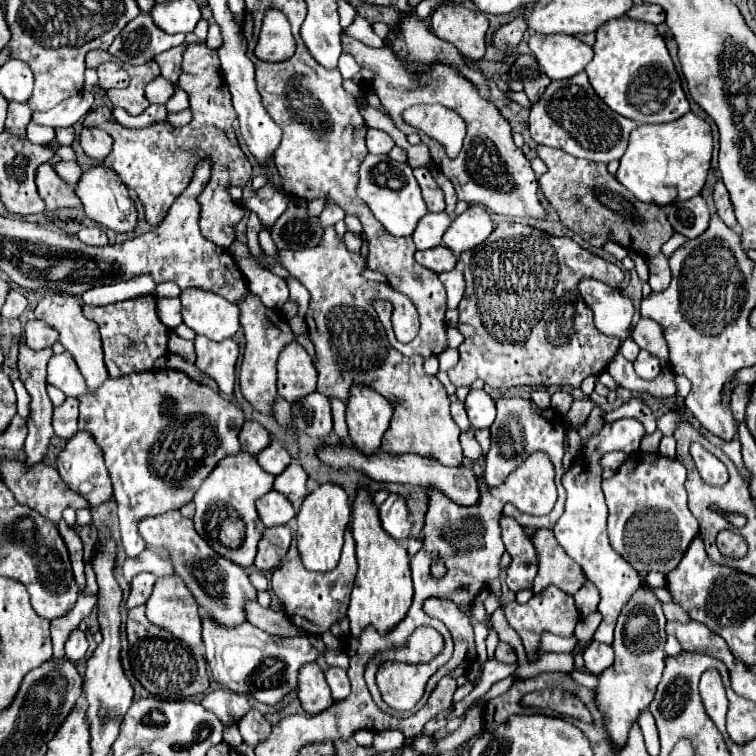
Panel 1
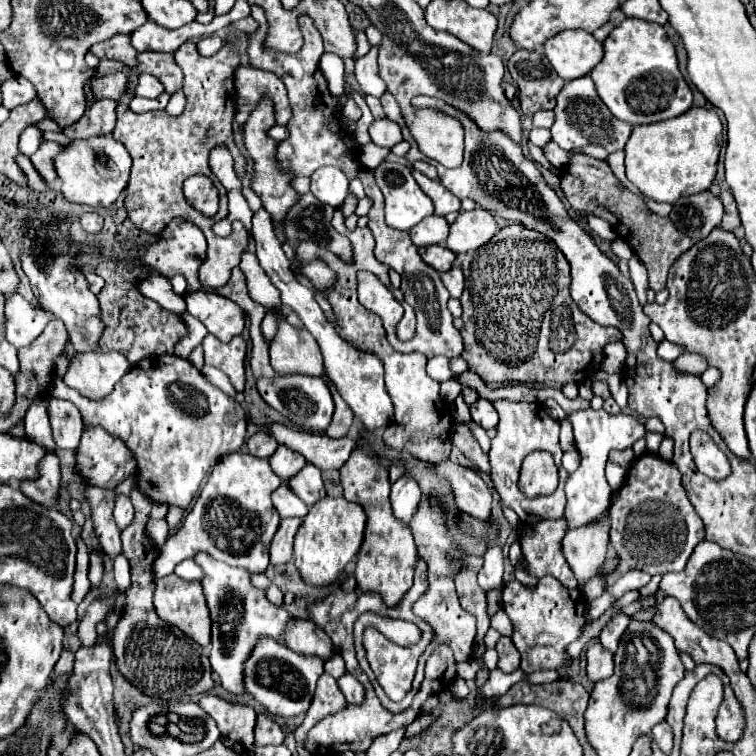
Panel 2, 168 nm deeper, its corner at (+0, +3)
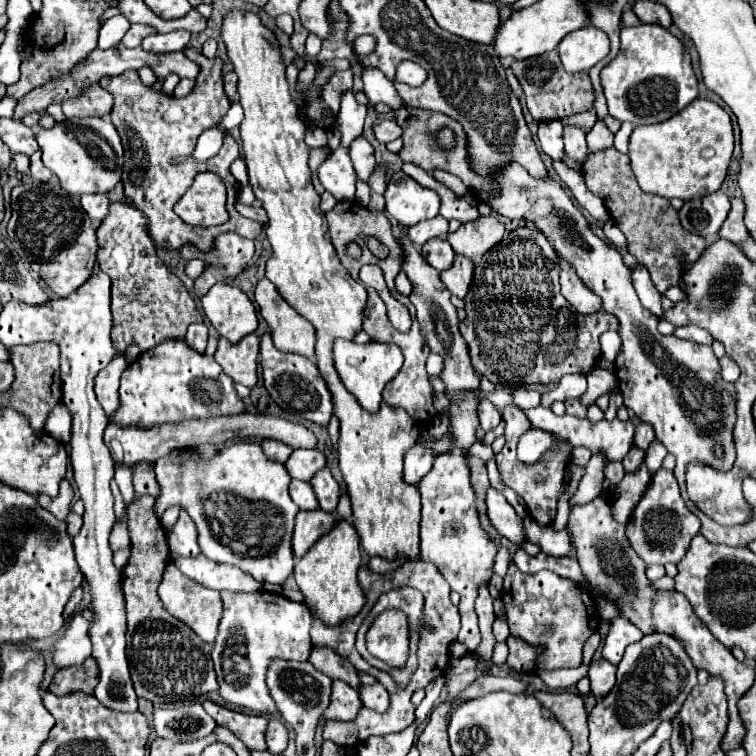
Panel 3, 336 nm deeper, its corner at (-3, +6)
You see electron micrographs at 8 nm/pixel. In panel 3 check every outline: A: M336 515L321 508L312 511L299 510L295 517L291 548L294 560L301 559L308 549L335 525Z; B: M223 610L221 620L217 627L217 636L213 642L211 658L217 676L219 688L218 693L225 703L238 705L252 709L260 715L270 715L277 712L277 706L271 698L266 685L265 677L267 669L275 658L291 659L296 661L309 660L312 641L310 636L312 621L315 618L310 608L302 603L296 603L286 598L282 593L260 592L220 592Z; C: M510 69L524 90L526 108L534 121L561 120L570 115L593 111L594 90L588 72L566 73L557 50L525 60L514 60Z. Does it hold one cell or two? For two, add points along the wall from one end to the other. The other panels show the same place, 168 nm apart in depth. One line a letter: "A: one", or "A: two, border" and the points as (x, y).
A: one
B: one
C: one

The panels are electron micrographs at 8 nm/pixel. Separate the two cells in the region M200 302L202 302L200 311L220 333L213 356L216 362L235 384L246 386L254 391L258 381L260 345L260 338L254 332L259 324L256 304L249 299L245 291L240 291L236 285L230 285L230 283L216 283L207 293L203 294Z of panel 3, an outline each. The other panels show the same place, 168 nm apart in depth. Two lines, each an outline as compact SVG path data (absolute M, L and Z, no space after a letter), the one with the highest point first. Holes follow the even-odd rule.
M216 283L200 298L202 313L219 335L238 343L258 328L256 304L245 291L230 283Z
M255 333L244 336L236 344L220 336L213 357L235 384L254 391L258 381L259 345L260 338Z

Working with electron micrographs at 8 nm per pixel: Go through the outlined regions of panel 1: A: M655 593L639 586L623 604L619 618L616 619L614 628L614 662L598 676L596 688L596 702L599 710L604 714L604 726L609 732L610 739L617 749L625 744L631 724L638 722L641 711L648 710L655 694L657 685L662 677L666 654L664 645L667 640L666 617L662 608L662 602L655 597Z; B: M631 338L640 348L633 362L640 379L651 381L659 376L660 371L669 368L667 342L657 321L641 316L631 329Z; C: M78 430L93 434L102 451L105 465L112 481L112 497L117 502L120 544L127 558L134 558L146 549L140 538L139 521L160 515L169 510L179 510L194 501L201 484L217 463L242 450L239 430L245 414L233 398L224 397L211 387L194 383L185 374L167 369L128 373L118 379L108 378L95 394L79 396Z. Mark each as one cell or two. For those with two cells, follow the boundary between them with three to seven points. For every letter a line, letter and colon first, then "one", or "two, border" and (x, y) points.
A: one
B: two, border (640, 349), (645, 348), (648, 350), (663, 368)
C: one

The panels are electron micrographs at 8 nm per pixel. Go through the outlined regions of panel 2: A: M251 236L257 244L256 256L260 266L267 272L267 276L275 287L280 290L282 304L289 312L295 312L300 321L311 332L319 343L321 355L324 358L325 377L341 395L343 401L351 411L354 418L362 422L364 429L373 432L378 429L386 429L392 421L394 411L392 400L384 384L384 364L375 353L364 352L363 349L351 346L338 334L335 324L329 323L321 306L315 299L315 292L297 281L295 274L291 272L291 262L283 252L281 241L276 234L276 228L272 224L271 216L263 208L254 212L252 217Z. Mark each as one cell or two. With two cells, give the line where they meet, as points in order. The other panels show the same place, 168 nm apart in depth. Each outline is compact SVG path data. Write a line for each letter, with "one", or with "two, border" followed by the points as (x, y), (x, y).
A: one

